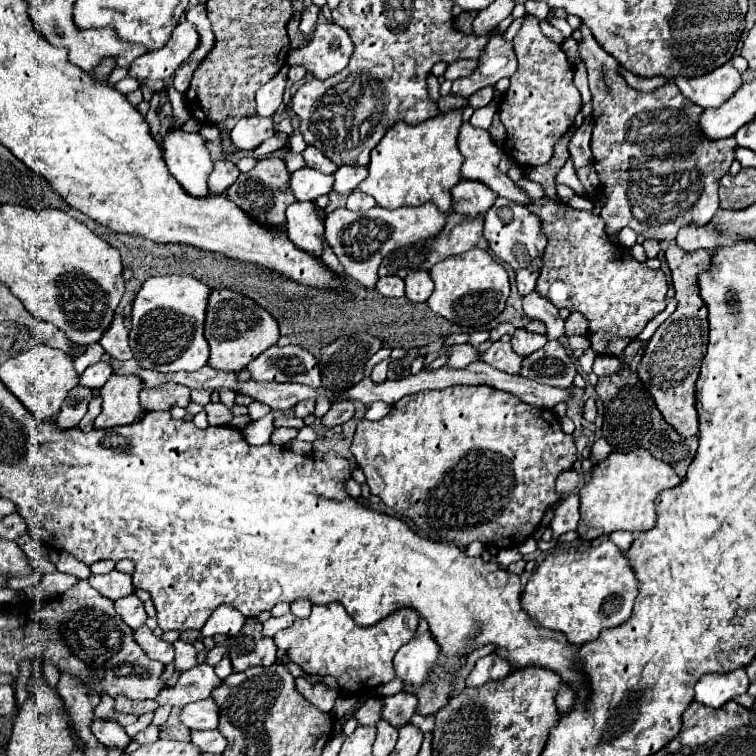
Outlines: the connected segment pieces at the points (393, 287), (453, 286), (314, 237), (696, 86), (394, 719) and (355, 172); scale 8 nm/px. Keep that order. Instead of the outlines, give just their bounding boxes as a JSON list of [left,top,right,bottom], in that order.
[[375,276,405,298],[427,248,509,328],[287,202,325,258],[675,62,743,108],[381,692,417,728],[333,166,367,192]]

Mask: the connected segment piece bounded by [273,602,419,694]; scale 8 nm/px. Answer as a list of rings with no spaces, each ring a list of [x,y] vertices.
[[[315,604],[309,618],[297,618],[293,626],[273,636],[277,662],[281,662],[285,654],[289,662],[297,664],[307,674],[333,676],[343,694],[361,694],[395,678],[393,656],[403,642],[409,642],[415,636],[417,622],[419,614],[413,608],[403,608],[379,620],[375,626],[357,626],[341,604]]]

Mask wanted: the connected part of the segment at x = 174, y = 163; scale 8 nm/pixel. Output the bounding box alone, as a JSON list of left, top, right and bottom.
[163,130,213,198]

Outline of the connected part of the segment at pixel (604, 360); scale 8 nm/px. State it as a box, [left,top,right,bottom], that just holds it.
[593,356,621,376]

